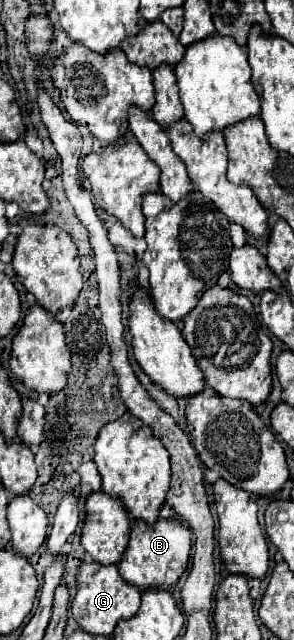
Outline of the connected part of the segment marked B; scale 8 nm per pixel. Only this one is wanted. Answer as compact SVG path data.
M157 519L157 523L153 525L135 521L131 529L129 547L119 563L119 573L129 585L135 585L141 593L149 589L169 589L179 581L179 577L187 569L189 549L191 549L191 533L179 521Z

